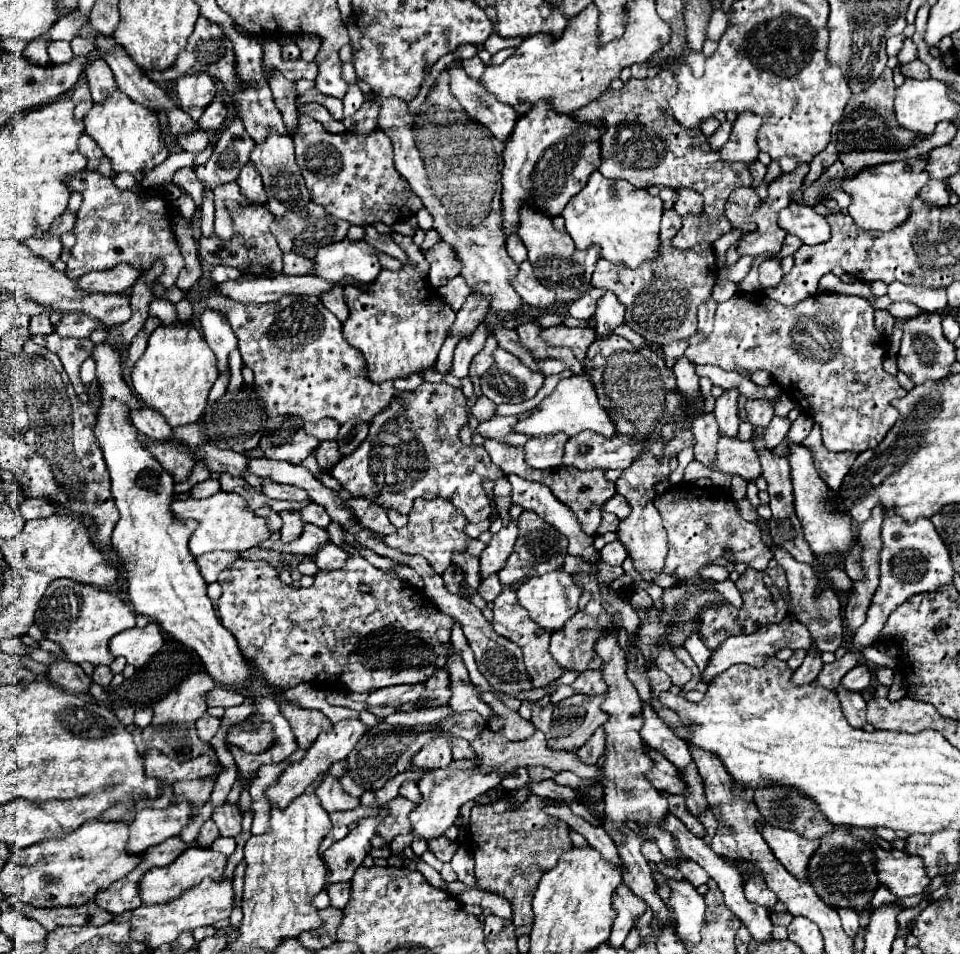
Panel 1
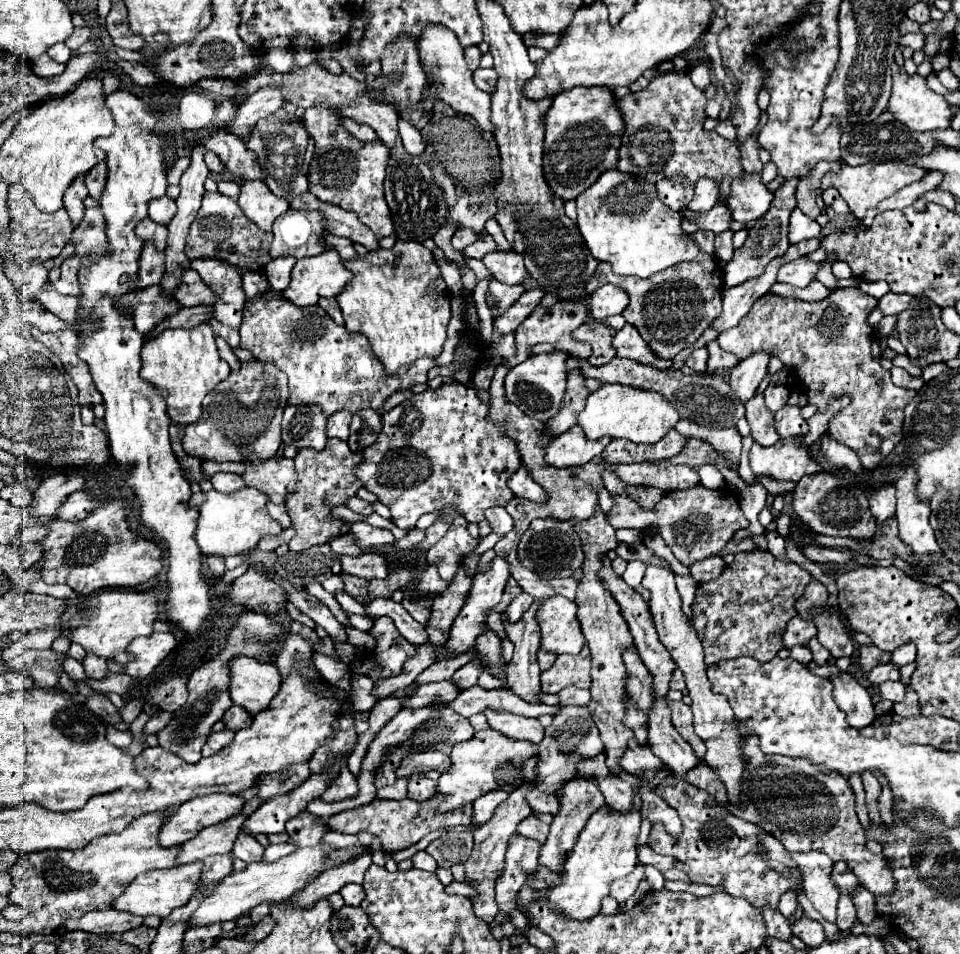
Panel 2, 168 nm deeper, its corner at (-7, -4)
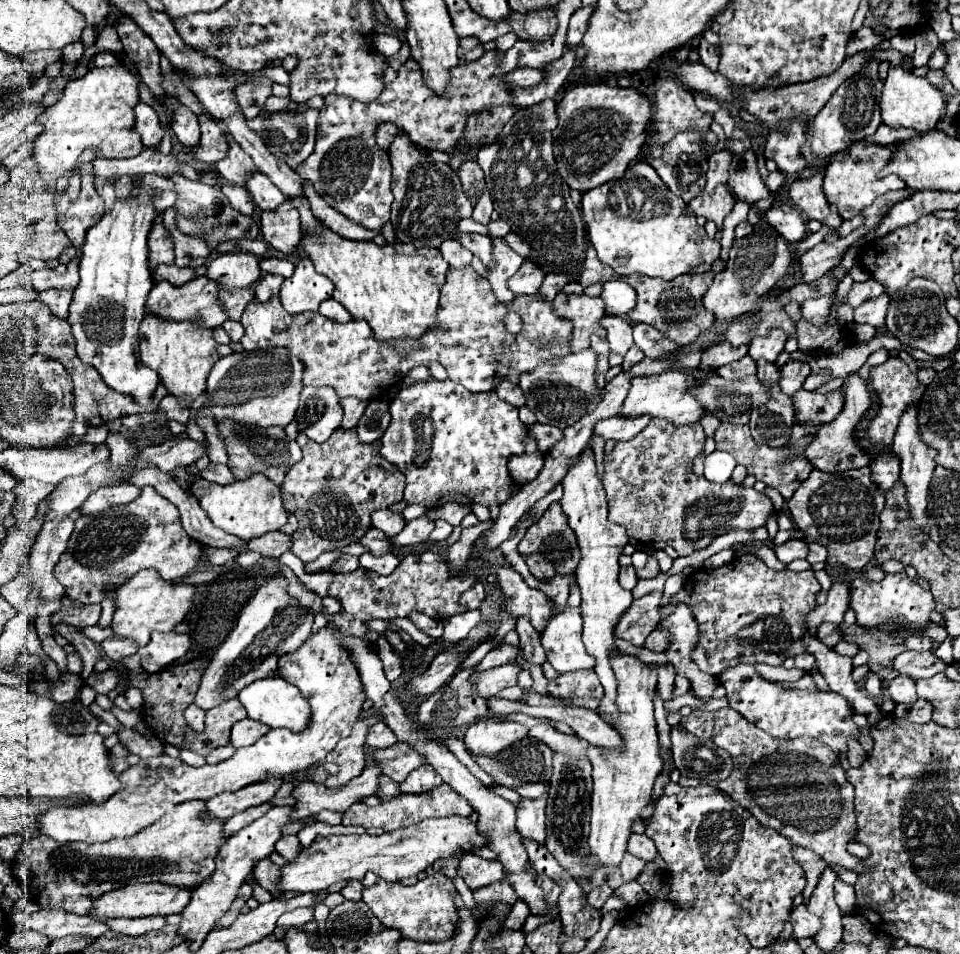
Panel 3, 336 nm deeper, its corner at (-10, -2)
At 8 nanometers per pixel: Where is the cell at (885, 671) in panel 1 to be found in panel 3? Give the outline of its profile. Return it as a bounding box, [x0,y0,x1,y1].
[886,675,918,703]

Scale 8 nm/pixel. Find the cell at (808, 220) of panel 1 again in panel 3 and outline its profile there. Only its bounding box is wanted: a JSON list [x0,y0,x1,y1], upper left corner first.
[764,203,808,243]

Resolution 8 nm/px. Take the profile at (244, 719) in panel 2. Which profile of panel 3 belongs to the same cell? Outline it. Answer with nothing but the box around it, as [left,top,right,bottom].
[232,717,270,749]

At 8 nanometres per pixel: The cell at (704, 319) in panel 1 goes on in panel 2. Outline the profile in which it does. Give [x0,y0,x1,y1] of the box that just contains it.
[707,343,739,375]

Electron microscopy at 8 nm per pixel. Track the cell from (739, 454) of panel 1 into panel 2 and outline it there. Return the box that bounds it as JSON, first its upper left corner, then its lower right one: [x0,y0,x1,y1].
[749,435,823,481]

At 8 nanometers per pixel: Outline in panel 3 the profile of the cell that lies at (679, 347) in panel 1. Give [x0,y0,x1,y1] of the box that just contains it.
[700,343,748,369]

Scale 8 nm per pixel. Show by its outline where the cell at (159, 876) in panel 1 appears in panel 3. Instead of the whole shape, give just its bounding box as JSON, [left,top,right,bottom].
[92,883,192,917]

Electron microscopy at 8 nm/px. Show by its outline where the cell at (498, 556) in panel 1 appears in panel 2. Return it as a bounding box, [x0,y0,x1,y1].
[445,557,509,657]

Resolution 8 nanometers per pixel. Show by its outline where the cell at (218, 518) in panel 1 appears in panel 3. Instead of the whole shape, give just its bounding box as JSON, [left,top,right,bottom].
[190,473,286,541]

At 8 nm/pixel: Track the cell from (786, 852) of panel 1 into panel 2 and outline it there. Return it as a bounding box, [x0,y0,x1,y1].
[791,851,839,923]

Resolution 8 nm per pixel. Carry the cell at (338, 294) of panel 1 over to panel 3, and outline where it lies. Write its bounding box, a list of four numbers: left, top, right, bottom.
[318,299,352,323]

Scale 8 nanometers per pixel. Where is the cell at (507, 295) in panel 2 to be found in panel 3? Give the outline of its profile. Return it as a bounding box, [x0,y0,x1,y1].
[508,261,544,295]

